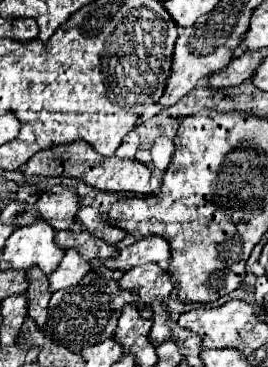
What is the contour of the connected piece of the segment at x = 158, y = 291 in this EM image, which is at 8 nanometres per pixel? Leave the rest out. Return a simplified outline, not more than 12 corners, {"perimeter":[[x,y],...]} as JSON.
{"perimeter":[[158,264],[126,272],[120,290],[140,296],[140,306],[166,300],[172,278]]}

